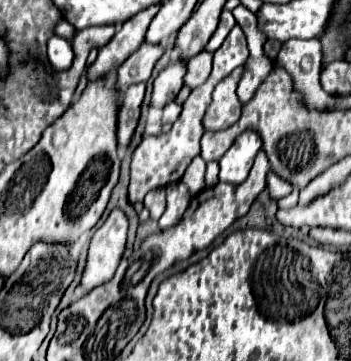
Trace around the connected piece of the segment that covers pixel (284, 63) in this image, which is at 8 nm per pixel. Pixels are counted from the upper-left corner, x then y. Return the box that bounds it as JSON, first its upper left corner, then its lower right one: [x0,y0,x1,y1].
[276,39,330,111]

